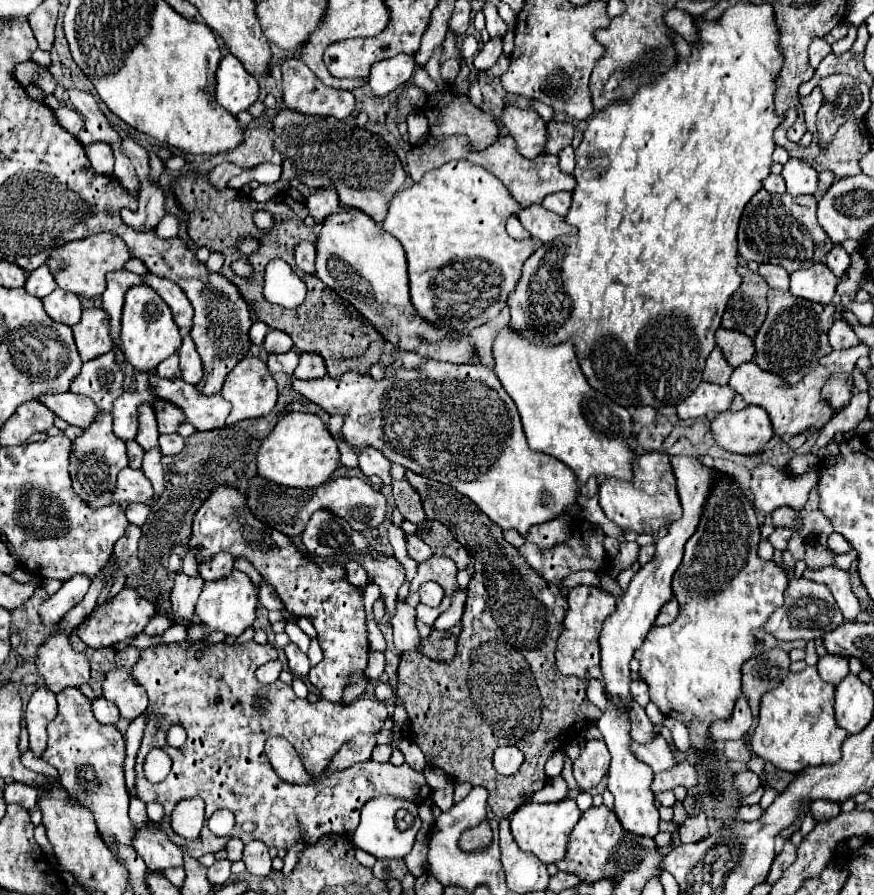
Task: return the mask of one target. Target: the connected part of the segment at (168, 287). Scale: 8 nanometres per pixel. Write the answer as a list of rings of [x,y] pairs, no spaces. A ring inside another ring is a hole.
[[[152,273],[142,275],[142,281],[148,287],[152,287],[168,303],[168,307],[172,309],[176,325],[180,327],[182,333],[188,333],[190,327],[192,327],[192,315],[194,313],[192,313],[192,305],[188,301],[188,297],[184,295],[184,291],[176,283],[168,281],[168,279],[162,279],[158,275],[152,275]]]

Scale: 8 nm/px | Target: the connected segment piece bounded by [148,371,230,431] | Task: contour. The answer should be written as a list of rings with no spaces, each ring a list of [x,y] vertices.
[[[156,371],[148,375],[148,381],[156,397],[176,405],[184,413],[186,421],[198,431],[220,429],[230,413],[230,405],[220,393],[214,397],[204,397],[204,393],[200,393],[194,385],[182,379],[162,379]]]

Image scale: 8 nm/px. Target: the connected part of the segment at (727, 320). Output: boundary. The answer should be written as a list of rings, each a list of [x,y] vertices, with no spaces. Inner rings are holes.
[[[740,265],[738,273],[742,275],[742,285],[728,299],[728,305],[722,317],[722,327],[754,337],[760,325],[764,323],[764,317],[768,311],[766,293],[770,287],[758,273],[750,271],[748,265]]]

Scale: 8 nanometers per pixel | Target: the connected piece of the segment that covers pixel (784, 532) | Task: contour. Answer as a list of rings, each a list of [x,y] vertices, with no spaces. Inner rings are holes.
[[[780,527],[780,529],[774,529],[774,533],[768,537],[768,541],[770,541],[770,545],[772,545],[774,549],[784,551],[786,545],[788,545],[790,535],[792,535],[792,531],[790,531],[788,527]]]

